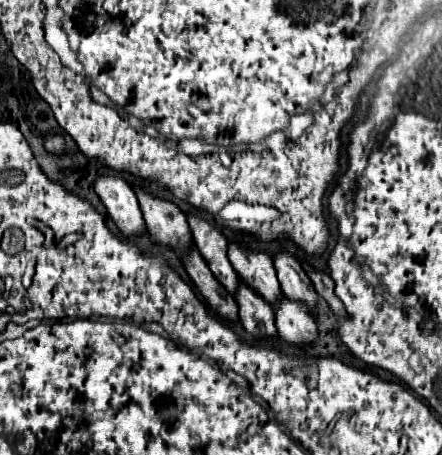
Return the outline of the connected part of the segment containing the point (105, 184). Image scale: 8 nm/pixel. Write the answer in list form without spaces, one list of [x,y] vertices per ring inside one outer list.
[[[110,173],[96,177],[94,191],[126,237],[138,237],[144,233],[144,219],[138,199],[122,175]]]

